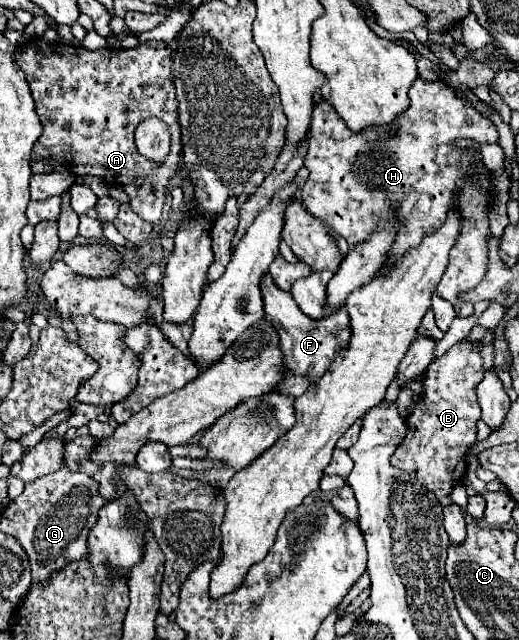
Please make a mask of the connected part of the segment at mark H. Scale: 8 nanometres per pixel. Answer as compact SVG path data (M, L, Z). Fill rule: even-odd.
M419 78L419 80L413 84L413 88L409 90L409 98L411 98L409 110L405 110L405 112L397 118L397 128L399 128L397 134L391 134L393 128L389 128L389 132L381 132L381 134L379 134L379 132L361 132L361 134L349 132L349 128L345 128L345 124L341 124L341 118L337 118L337 112L333 112L333 110L329 108L329 104L325 104L325 102L317 104L315 110L313 110L313 118L311 118L309 152L307 152L307 156L305 156L305 166L309 168L309 178L307 178L307 182L303 184L303 188L301 188L301 198L303 198L305 208L307 208L315 218L323 220L335 234L343 236L343 238L349 242L349 246L359 244L361 240L365 240L365 238L373 232L373 228L377 228L377 224L379 224L381 220L391 220L391 218L397 216L399 222L401 222L401 226L399 226L397 238L395 238L395 242L393 242L393 246L391 246L391 250L389 250L389 258L391 258L391 260L397 260L403 252L407 252L409 248L415 248L417 244L421 244L421 236L435 232L435 228L439 228L439 226L445 222L449 204L451 204L451 202L457 202L459 208L463 208L463 230L461 230L461 236L459 236L457 244L451 248L451 258L449 258L447 270L445 270L445 274L443 274L443 278L441 278L441 282L439 282L439 286L437 286L437 290L435 290L437 296L441 296L441 298L445 298L445 300L449 300L451 304L457 306L457 304L459 304L457 294L463 292L463 290L475 288L475 284L479 284L479 280L485 276L485 268L487 268L487 238L489 238L489 220L487 220L487 212L489 212L489 206L491 206L491 180L489 180L489 170L485 170L485 168L483 168L479 174L473 174L475 162L479 160L479 152L477 152L477 150L473 150L473 148L461 150L461 148L455 148L451 142L453 142L455 138L471 138L473 142L481 142L481 144L483 144L483 142L497 142L499 134L497 134L497 128L493 126L493 122L491 122L489 118L481 116L473 106L469 106L467 102L463 102L463 100L457 96L455 88L451 88L447 82L441 82L441 80L437 80L437 82L425 82L425 80ZM463 172L471 172L471 174L473 174L471 180L473 180L475 184L471 184L469 180L465 180L465 178L463 178Z

